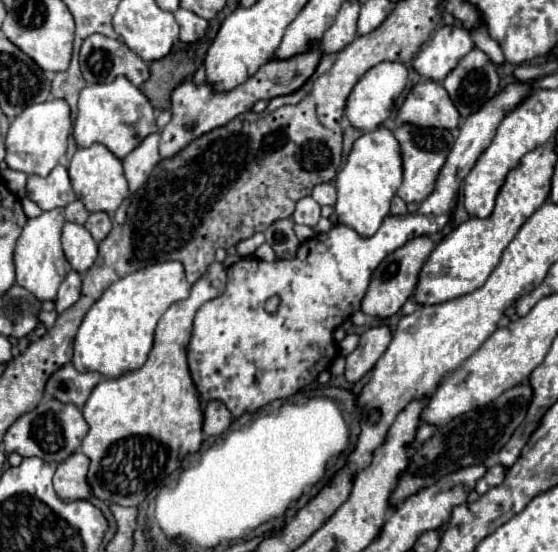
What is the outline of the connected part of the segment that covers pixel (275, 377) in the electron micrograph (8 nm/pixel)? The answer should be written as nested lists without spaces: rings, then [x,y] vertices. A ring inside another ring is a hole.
[[[527,83],[507,85],[501,95],[465,119],[453,151],[437,177],[433,195],[421,201],[417,213],[399,217],[387,215],[379,231],[371,237],[357,235],[353,227],[337,223],[331,231],[317,233],[319,237],[301,243],[293,259],[267,263],[251,257],[239,259],[227,267],[229,277],[223,295],[207,301],[197,311],[191,341],[187,345],[189,373],[201,403],[205,405],[217,399],[225,403],[237,419],[243,413],[255,413],[275,399],[287,399],[317,381],[319,373],[329,369],[333,359],[339,355],[333,331],[361,307],[371,273],[389,253],[405,245],[409,239],[433,235],[443,229],[443,225],[451,219],[459,199],[459,187],[465,175],[473,169],[477,155],[489,147],[489,139],[493,139],[493,131],[497,131],[503,115],[519,105],[529,93],[531,87]],[[271,295],[281,297],[279,311],[273,315],[265,311],[265,301]]]

